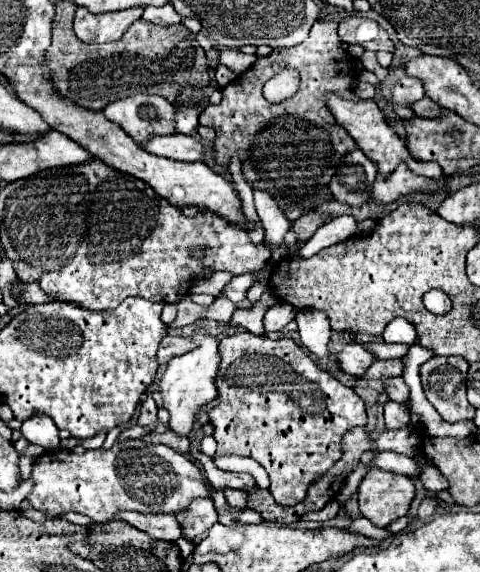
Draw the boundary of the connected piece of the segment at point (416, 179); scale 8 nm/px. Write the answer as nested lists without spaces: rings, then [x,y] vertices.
[[[400,165],[390,177],[376,177],[370,201],[392,203],[402,195],[414,191],[436,191],[444,181],[432,181],[428,177],[414,175],[406,165]]]

